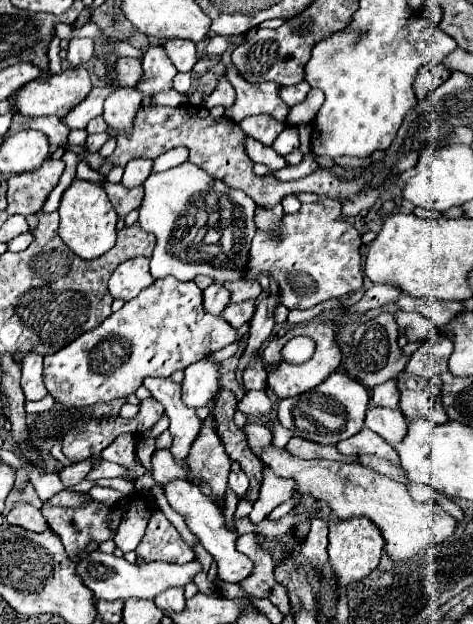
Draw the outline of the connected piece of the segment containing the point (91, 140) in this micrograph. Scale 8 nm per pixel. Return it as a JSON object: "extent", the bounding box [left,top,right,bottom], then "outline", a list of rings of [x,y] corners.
{"extent":[87,133,109,153],"outline":[[[99,133],[99,135],[89,135],[87,137],[87,151],[89,153],[97,153],[101,149],[101,145],[109,139],[107,133]]]}

